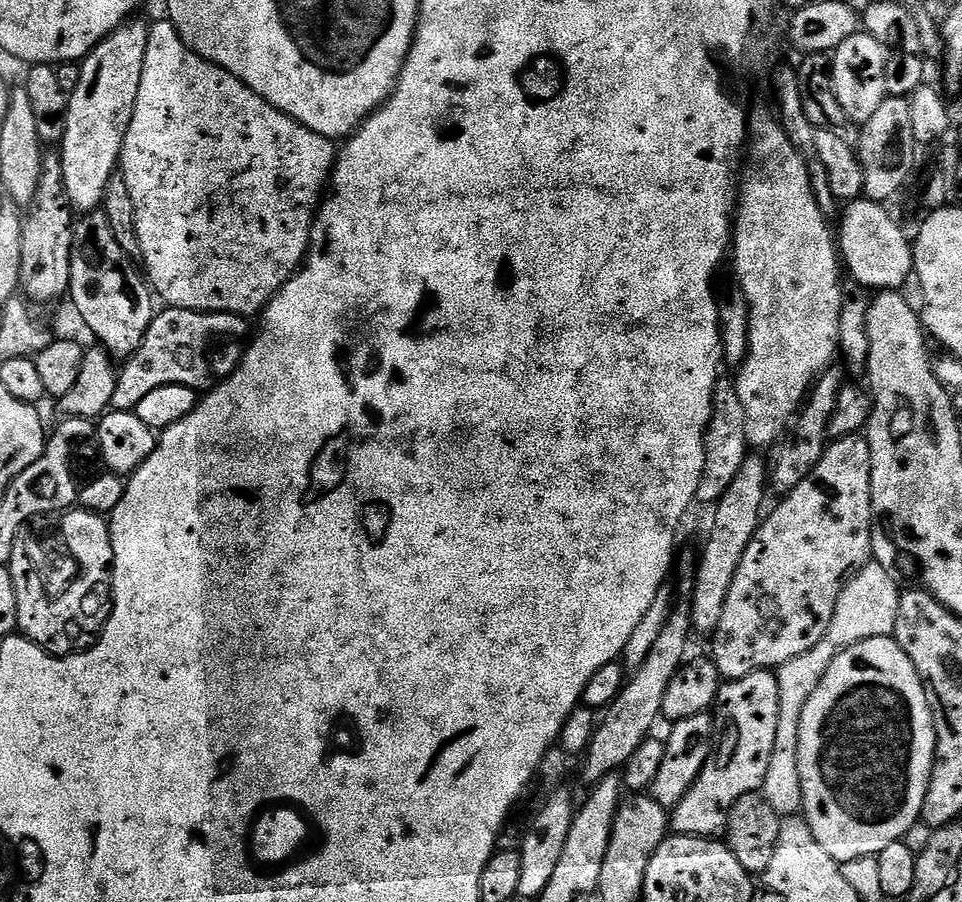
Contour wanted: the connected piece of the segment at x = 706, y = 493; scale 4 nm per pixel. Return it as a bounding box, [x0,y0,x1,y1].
[696,379,750,505]

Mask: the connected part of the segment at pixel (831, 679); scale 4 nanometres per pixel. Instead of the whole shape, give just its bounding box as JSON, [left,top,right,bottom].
[798,636,936,864]

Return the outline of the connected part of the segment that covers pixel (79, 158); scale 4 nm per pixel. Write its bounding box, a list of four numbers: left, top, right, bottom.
[58,18,148,213]

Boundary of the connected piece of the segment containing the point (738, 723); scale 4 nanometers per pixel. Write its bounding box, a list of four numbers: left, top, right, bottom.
[670,671,778,837]

